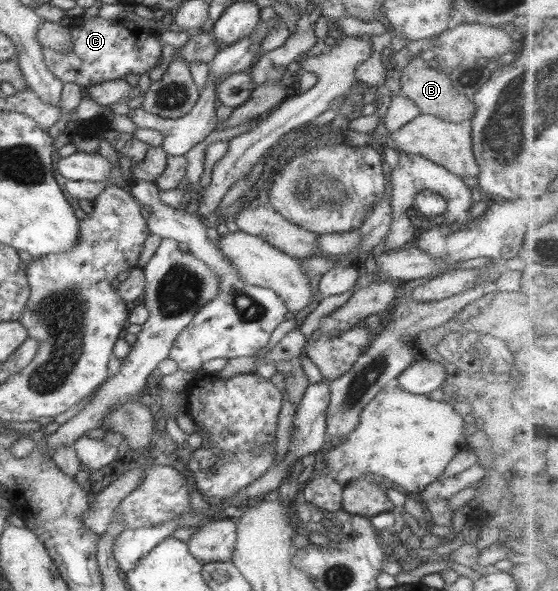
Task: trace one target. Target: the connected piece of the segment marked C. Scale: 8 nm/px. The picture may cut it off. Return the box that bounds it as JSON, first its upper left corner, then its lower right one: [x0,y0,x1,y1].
[42,16,164,87]

